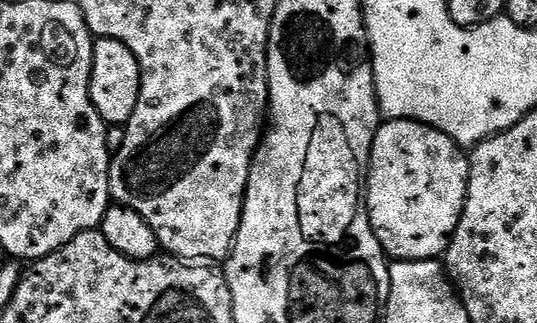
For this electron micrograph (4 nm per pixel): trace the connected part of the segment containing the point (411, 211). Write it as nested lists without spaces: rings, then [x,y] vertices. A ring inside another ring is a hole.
[[[388,120],[381,123],[380,127],[376,129],[376,137],[370,153],[370,167],[366,172],[366,203],[370,226],[374,230],[378,242],[384,247],[385,253],[393,261],[434,260],[443,257],[444,253],[448,251],[448,243],[452,241],[452,231],[458,226],[464,203],[468,200],[468,162],[469,157],[466,155],[465,149],[454,143],[446,134],[430,127],[429,124],[419,124],[417,120]]]

